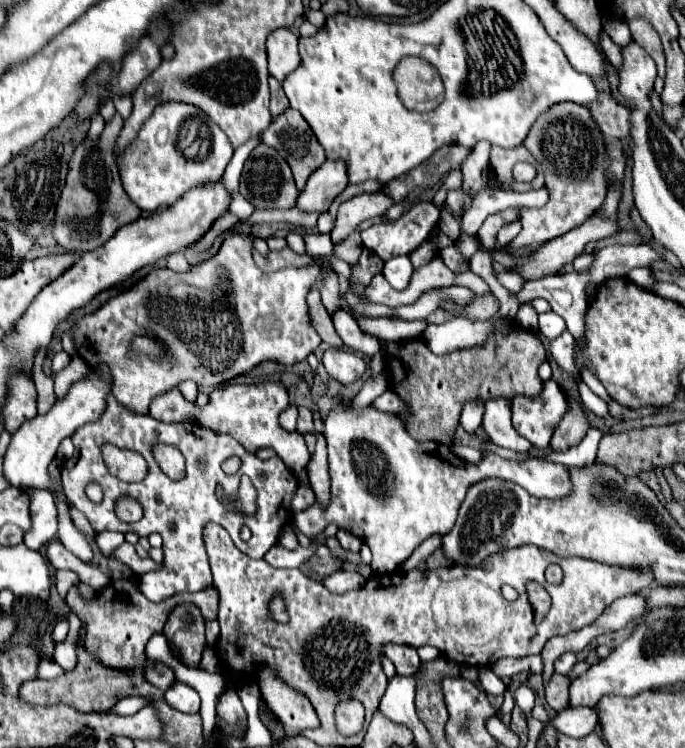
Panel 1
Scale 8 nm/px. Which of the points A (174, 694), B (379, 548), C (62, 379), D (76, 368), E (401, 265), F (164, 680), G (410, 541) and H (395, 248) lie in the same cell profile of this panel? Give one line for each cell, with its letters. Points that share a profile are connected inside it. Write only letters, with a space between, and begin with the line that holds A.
A
B G
C D
E
F
H

